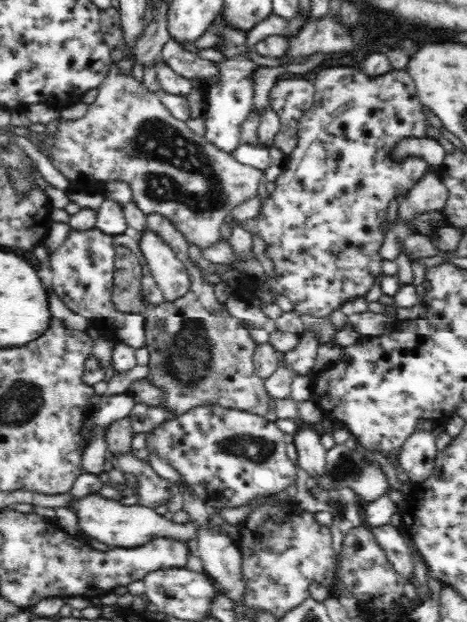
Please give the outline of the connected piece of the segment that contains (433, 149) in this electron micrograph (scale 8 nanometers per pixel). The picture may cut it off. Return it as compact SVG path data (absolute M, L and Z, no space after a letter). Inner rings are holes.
M404 137L398 145L395 147L393 151L393 158L396 162L402 162L402 160L406 160L408 156L412 156L412 158L422 158L428 165L434 166L438 168L444 162L444 156L446 156L447 152L442 148L440 143L436 139L428 138L416 138L416 137Z

